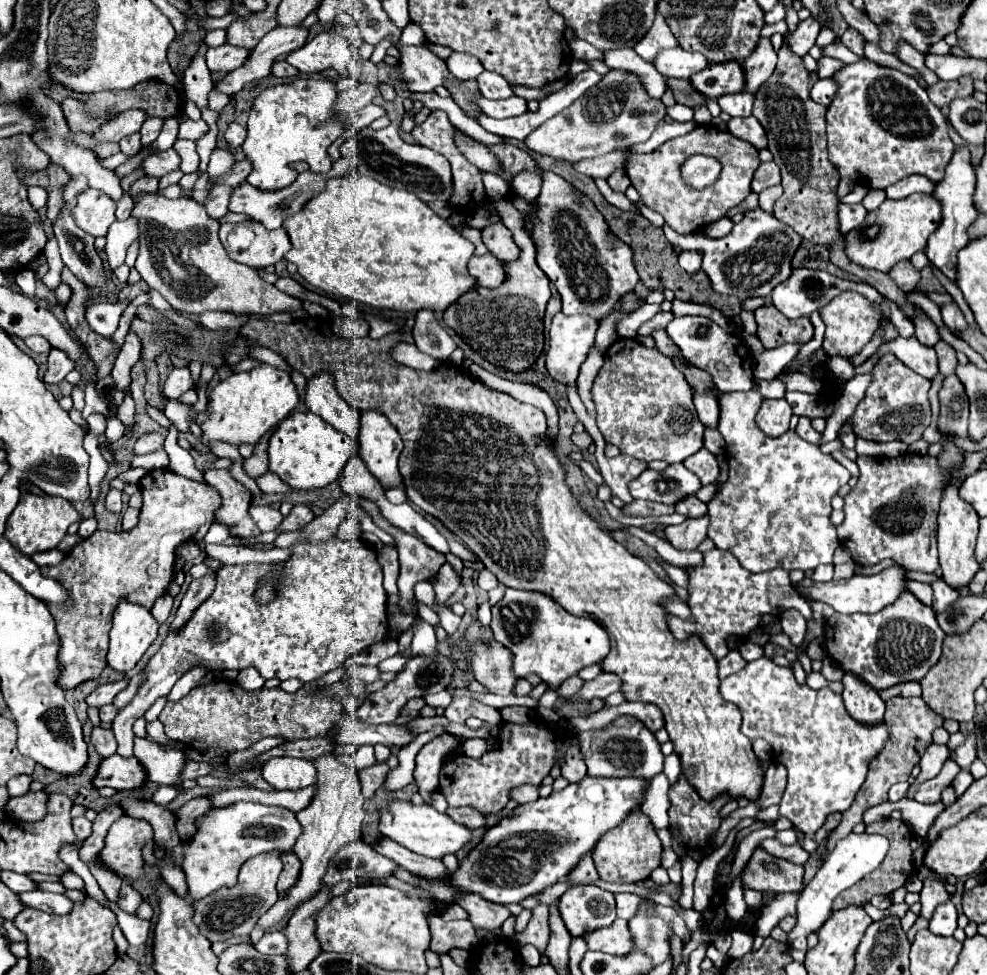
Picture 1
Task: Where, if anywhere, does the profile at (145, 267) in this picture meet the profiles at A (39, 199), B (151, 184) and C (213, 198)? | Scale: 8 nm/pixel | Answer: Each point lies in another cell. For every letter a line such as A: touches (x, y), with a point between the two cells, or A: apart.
A: apart
B: touches (147, 192)
C: touches (209, 214)

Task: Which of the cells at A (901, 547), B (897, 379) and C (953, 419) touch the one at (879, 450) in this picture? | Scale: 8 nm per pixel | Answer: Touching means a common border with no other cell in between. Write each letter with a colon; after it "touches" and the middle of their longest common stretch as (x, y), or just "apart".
A: touches (884, 456)
B: touches (882, 441)
C: apart

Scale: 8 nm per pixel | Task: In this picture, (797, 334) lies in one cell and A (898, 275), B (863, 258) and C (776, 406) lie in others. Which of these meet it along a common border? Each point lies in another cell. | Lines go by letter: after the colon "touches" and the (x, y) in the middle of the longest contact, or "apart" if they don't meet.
A: apart
B: apart
C: apart

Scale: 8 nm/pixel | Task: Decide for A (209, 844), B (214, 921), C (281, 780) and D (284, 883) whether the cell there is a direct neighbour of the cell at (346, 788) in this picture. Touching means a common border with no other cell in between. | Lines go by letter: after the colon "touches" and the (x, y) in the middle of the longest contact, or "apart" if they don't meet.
A: touches (301, 833)
B: touches (267, 911)
C: touches (317, 771)
D: touches (299, 871)

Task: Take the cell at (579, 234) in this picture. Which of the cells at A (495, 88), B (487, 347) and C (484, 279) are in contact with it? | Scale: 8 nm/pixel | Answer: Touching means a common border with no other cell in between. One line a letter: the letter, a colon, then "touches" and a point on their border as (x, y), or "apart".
A: apart
B: touches (535, 255)
C: apart

